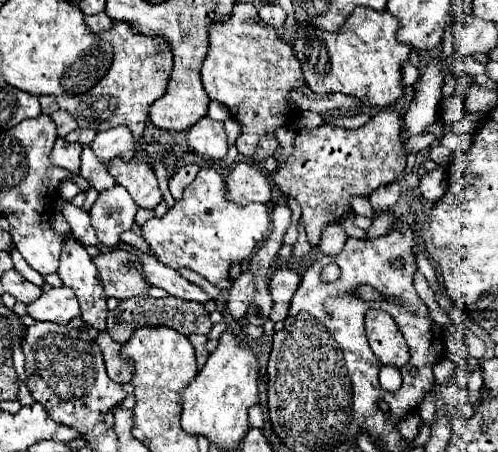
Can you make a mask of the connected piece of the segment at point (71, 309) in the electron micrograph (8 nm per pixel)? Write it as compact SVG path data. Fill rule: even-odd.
M67 287L43 291L41 297L27 307L35 321L51 321L59 325L67 325L75 315L79 315L79 303L73 291Z

